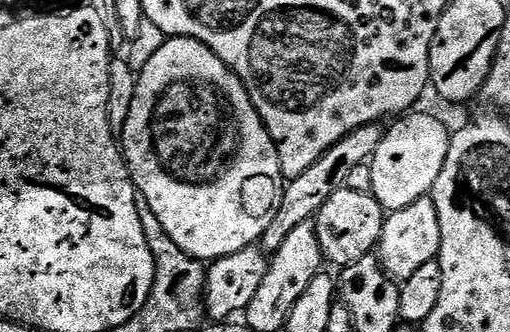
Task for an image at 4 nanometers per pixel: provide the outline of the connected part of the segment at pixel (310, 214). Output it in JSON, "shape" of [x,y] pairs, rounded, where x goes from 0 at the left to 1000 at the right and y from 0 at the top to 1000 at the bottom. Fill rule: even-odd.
{"shape":[[[724,370],[716,383],[690,395],[680,413],[673,413],[649,449],[610,497],[610,509],[594,509],[586,533],[565,542],[555,581],[555,605],[547,617],[547,642],[539,642],[539,666],[524,678],[524,690],[512,705],[508,741],[522,768],[533,774],[541,768],[547,738],[563,726],[563,714],[586,678],[620,663],[625,630],[641,617],[641,605],[655,581],[665,581],[665,569],[676,560],[680,533],[704,497],[724,491],[729,482],[735,449],[743,449],[751,383],[747,370]]]}

